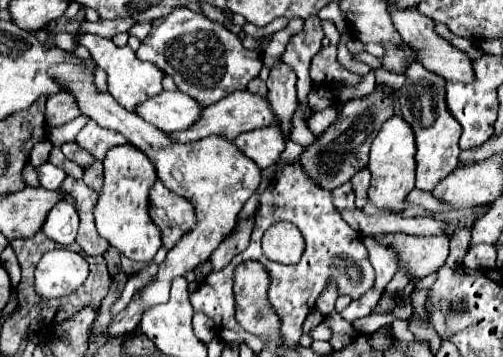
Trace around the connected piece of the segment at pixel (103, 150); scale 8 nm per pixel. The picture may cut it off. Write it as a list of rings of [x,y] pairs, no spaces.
[[[87,121],[85,127],[79,131],[79,135],[77,135],[75,141],[79,143],[79,147],[87,149],[99,161],[105,159],[105,155],[107,155],[107,151],[111,147],[129,143],[123,135],[119,135],[119,133],[115,133],[111,129],[103,129],[95,121]]]

